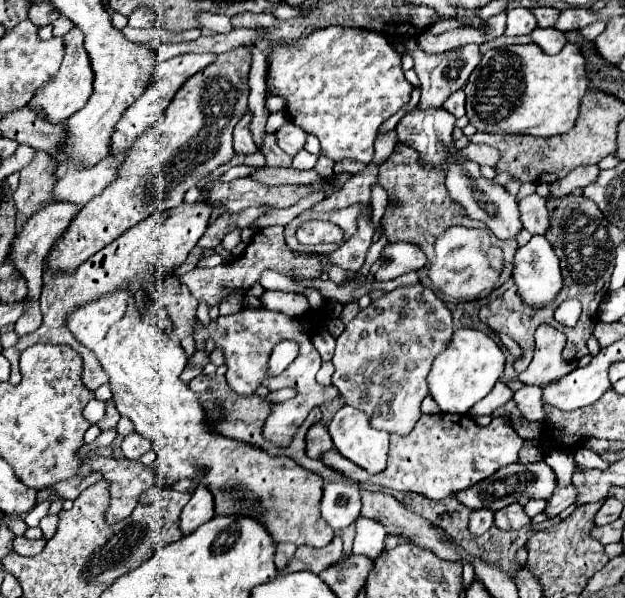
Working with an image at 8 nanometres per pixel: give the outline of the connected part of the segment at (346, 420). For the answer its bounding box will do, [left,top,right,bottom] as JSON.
[329,405,389,475]

